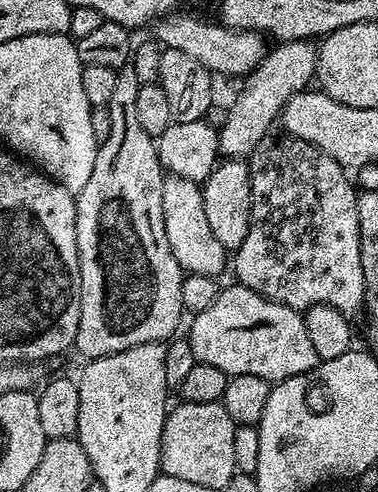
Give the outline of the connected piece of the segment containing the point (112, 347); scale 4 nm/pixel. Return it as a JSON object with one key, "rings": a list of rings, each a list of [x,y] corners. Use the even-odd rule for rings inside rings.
{"rings":[[[125,64],[118,70],[116,87],[112,94],[112,103],[108,106],[112,115],[112,131],[108,131],[108,139],[104,139],[98,146],[96,155],[96,167],[92,167],[92,176],[88,183],[76,195],[78,206],[76,207],[76,247],[78,248],[78,262],[80,263],[80,323],[76,331],[76,339],[73,343],[75,350],[83,353],[83,358],[93,359],[95,357],[107,357],[120,351],[128,351],[137,345],[152,345],[155,343],[166,343],[175,336],[178,324],[184,318],[182,300],[180,299],[180,287],[182,286],[183,272],[172,255],[172,247],[168,235],[164,235],[164,207],[162,206],[162,183],[164,170],[158,158],[158,147],[155,138],[140,127],[136,120],[136,91],[139,84],[136,79],[136,71],[129,64]]]}

